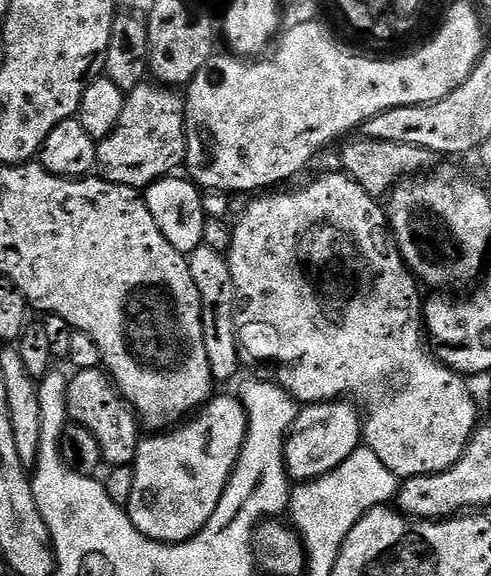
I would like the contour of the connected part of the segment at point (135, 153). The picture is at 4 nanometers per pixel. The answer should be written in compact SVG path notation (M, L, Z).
M144 81L131 91L126 92L121 109L121 121L109 133L109 137L98 140L97 161L95 171L98 178L134 187L146 189L159 179L166 179L172 173L184 166L187 158L187 122L185 121L185 109L187 108L184 96L178 90L167 86L156 85L151 81Z

